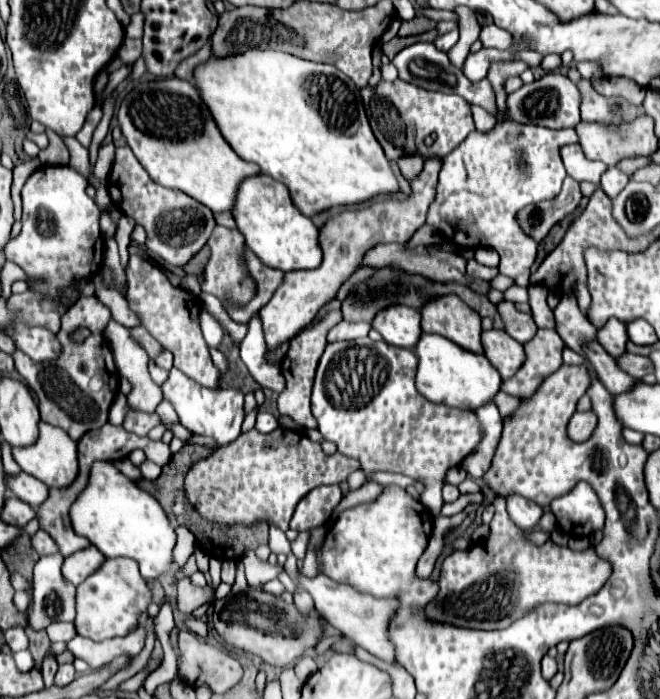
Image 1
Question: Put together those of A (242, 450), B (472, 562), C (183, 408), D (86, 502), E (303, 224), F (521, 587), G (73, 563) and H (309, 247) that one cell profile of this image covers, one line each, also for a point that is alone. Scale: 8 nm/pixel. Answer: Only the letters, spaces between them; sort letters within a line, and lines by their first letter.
A
B F
C
D
E H
G

